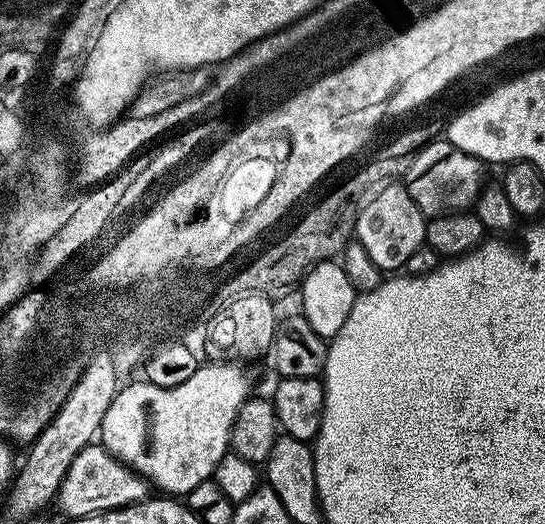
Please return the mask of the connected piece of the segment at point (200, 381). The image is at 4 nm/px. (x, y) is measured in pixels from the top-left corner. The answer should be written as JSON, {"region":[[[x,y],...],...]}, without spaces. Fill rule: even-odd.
{"region":[[[210,361],[198,366],[192,377],[172,388],[161,388],[147,381],[123,386],[104,415],[100,430],[102,446],[137,475],[143,475],[147,484],[155,483],[162,490],[159,492],[170,497],[186,497],[213,476],[220,457],[226,455],[230,446],[236,413],[240,413],[240,407],[251,394],[250,379],[242,367],[245,366],[234,361]]]}

